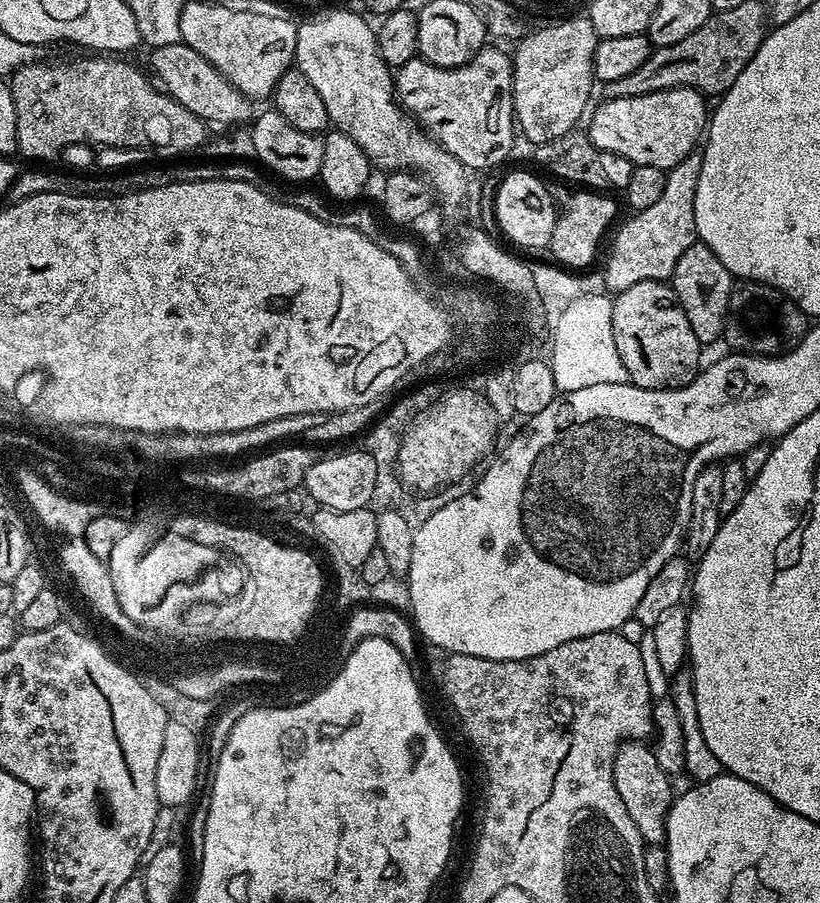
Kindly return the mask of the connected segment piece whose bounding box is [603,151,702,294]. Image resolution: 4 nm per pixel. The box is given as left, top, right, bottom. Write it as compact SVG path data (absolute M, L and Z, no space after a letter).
M699 151L691 152L680 164L675 164L666 172L666 190L662 190L662 198L654 202L654 206L629 215L629 220L615 229L611 237L612 249L608 252L608 261L604 264L603 287L609 293L625 292L630 286L638 286L638 282L647 280L671 281L674 266L678 266L678 258L690 250L690 246L697 243L696 223L694 222L694 194L698 190L698 174L702 174L702 155Z

